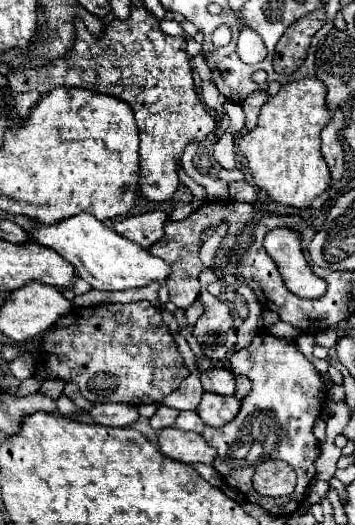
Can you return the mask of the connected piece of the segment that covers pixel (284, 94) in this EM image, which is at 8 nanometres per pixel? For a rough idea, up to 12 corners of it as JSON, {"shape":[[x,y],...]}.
{"shape":[[319,79],[287,83],[239,137],[255,185],[309,207],[331,185]]}

